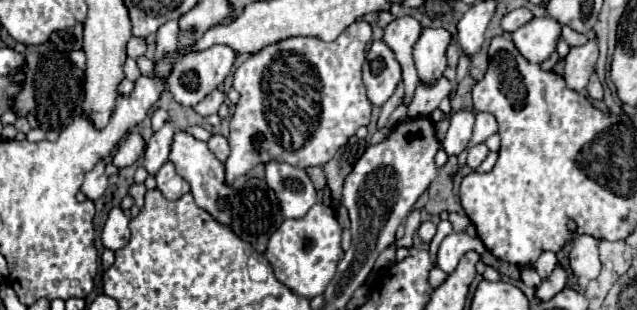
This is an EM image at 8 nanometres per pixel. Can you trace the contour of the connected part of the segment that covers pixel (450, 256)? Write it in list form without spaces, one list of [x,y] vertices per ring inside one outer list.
[[[450,234],[442,240],[440,248],[438,248],[438,256],[436,256],[436,266],[446,272],[452,274],[460,262],[460,258],[468,252],[474,250],[479,255],[487,251],[484,244],[478,236],[468,236],[468,234]]]

